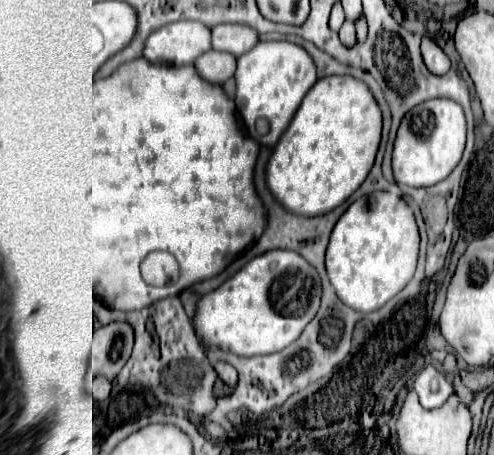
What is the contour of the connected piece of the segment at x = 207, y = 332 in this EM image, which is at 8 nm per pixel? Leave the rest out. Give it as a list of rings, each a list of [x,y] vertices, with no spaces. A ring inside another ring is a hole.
[[[269,250],[247,262],[235,276],[197,302],[195,332],[207,346],[219,346],[237,356],[273,354],[295,342],[315,318],[321,304],[317,270],[293,250]]]

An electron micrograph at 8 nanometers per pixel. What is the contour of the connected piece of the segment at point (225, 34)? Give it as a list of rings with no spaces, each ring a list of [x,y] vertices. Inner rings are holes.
[[[219,24],[211,32],[213,32],[213,48],[229,52],[233,56],[249,52],[259,42],[257,30],[243,24]]]

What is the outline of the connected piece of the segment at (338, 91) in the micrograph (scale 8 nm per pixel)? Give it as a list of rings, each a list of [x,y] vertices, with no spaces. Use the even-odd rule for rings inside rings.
[[[327,76],[317,80],[317,84],[303,98],[295,118],[281,136],[275,152],[267,164],[267,186],[273,196],[293,214],[319,216],[341,206],[367,178],[373,168],[375,154],[381,142],[381,108],[373,98],[365,82],[353,76]]]

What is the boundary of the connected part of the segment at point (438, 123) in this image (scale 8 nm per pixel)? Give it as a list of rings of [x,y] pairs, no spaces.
[[[435,98],[419,104],[401,120],[393,148],[393,176],[405,186],[433,186],[445,180],[459,164],[467,138],[463,108],[449,98]]]

